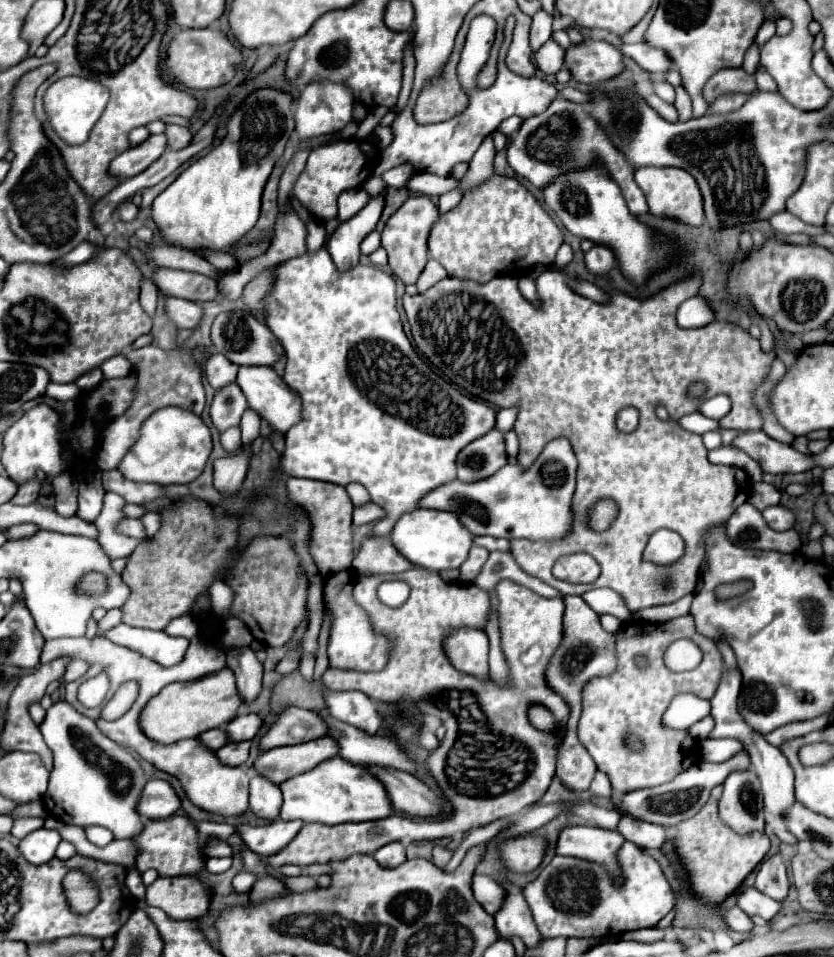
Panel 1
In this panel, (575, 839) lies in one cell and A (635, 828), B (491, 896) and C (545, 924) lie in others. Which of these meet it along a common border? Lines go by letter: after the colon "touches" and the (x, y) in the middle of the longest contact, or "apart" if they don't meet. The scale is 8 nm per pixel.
A: touches (621, 834)
B: apart
C: touches (600, 863)

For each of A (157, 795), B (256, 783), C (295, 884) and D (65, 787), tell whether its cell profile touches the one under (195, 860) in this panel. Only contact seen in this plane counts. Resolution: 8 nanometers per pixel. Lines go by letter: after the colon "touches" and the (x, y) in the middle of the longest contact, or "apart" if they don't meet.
A: touches (160, 818)
B: apart
C: apart
D: touches (140, 830)

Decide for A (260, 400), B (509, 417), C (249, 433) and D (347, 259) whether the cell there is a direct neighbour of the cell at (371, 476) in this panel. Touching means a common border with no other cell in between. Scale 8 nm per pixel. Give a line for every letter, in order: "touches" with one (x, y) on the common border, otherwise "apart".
A: touches (301, 402)
B: touches (495, 417)
C: apart
D: touches (334, 262)

